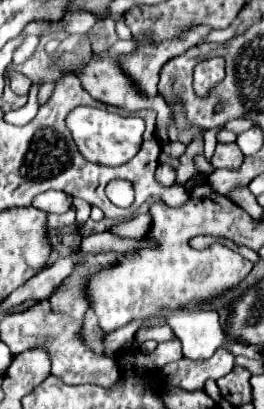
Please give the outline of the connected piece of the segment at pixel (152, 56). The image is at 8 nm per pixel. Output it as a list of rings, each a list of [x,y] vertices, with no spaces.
[[[194,27],[192,31],[186,31],[182,37],[174,41],[166,41],[160,45],[140,45],[138,55],[128,55],[122,59],[122,67],[126,73],[136,81],[136,85],[148,93],[156,95],[156,85],[158,85],[158,75],[164,63],[168,59],[174,59],[176,55],[182,55],[186,49],[198,45],[198,41],[208,33],[208,27]]]

